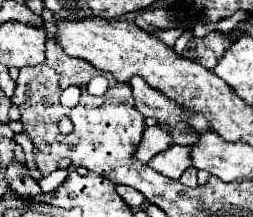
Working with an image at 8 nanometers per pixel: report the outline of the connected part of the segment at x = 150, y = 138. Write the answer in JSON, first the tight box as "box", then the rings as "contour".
{"box":[136,125,172,163],"contour":[[[154,125],[154,127],[146,127],[144,131],[144,137],[138,145],[138,153],[136,157],[144,163],[148,163],[156,153],[160,153],[162,149],[170,147],[172,145],[172,135],[170,131],[164,127],[164,125]]]}

